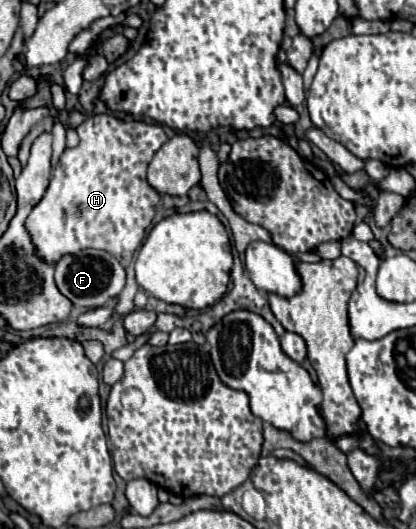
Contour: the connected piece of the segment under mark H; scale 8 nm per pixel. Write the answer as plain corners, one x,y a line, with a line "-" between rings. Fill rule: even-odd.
112,114
88,116
76,128
76,132
80,136
80,144
64,150
60,156
44,198
26,218
26,228
32,236
38,256
46,262
58,262
64,254
76,254
84,248
100,248
110,252
126,268
142,244
146,230
152,226
156,208
160,206
160,194
146,182
146,168
152,156
168,140
166,132
162,126
146,124
142,120
120,120

